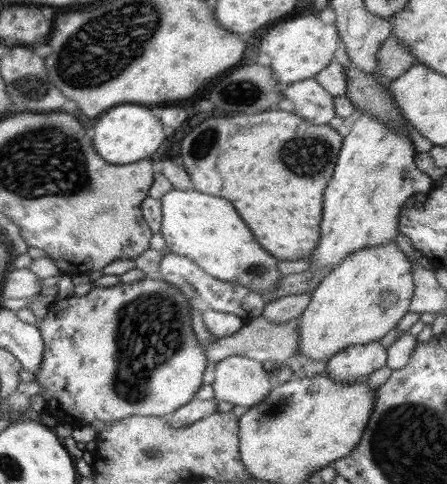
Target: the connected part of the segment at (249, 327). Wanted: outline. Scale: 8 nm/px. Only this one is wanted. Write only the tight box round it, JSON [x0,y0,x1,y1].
[205,315,299,367]

